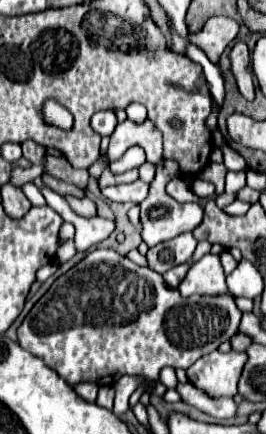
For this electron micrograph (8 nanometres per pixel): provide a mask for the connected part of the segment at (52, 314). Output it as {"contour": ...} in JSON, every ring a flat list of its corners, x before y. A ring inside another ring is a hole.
{"contour":[[94,249,78,261,68,273,60,275,50,291,32,307,18,329,18,343,28,353,42,357,62,379,72,387,80,381,96,385,112,385,122,375,140,375,146,383,160,381,160,369,170,365,174,369,188,369,202,355,216,351,232,333,238,333,242,311,234,303,234,295,208,297,206,303,180,297,178,289,164,285,160,273,150,267,138,267,128,257,112,249]]}

